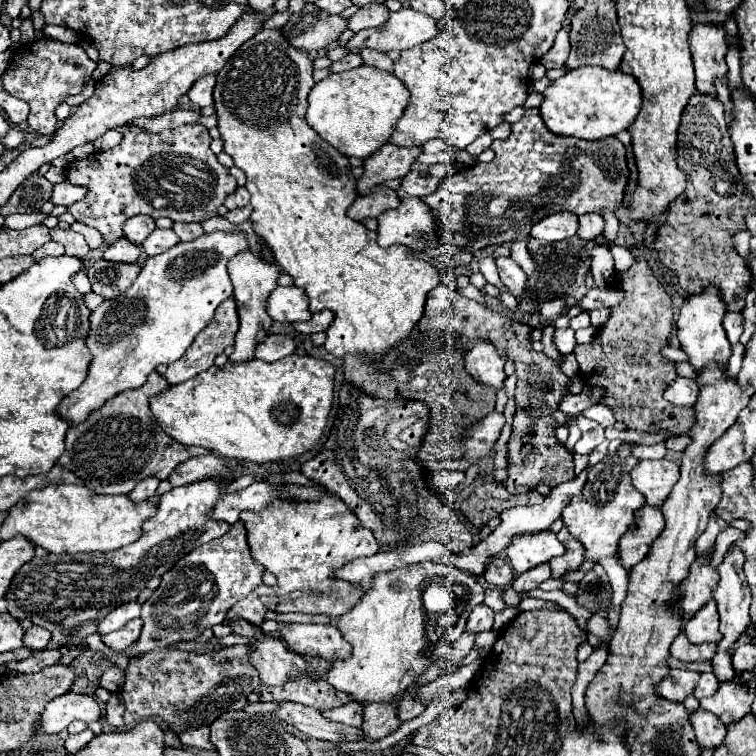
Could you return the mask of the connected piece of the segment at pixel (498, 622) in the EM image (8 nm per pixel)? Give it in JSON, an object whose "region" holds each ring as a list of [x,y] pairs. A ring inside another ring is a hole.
{"region":[[[506,607],[502,613],[498,613],[498,615],[494,617],[494,631],[500,633],[500,631],[502,631],[518,613],[520,613],[518,607]]]}

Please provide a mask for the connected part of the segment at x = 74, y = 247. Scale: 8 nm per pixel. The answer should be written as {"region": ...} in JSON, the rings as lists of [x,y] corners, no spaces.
{"region":[[[54,227],[50,229],[50,235],[52,235],[52,241],[64,245],[66,253],[68,255],[74,255],[74,257],[80,257],[84,259],[86,253],[90,251],[84,237],[80,233],[74,233],[72,229],[60,229],[60,227]]]}

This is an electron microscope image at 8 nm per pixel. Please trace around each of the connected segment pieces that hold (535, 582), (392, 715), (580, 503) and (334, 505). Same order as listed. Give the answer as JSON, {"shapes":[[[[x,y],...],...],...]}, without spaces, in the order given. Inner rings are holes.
{"shapes":[[[[540,565],[540,567],[536,567],[536,569],[530,569],[528,573],[522,573],[522,575],[518,575],[518,577],[514,579],[512,587],[514,587],[518,593],[536,589],[536,587],[538,587],[542,581],[550,579],[550,573],[544,573],[544,567],[546,567],[546,565]]],[[[402,695],[398,697],[398,701],[392,701],[392,703],[364,705],[364,723],[360,725],[360,729],[362,729],[366,741],[380,741],[400,727],[400,719],[398,719],[398,711],[396,711],[400,699],[402,699]]],[[[622,443],[616,453],[608,453],[600,463],[588,469],[588,481],[580,495],[572,497],[568,507],[562,513],[562,519],[570,533],[584,545],[586,559],[616,557],[618,559],[618,541],[632,525],[634,511],[640,509],[646,501],[640,491],[632,485],[630,471],[638,459],[630,453],[630,443]]],[[[324,489],[324,497],[320,501],[276,501],[268,509],[260,513],[242,513],[240,521],[248,531],[248,545],[252,549],[252,557],[266,567],[266,571],[274,573],[278,579],[278,591],[274,597],[262,597],[270,611],[290,613],[326,613],[336,617],[336,603],[342,607],[340,613],[346,613],[346,605],[352,603],[352,595],[360,595],[362,591],[348,585],[346,581],[336,581],[330,575],[342,565],[380,551],[378,541],[372,531],[362,527],[360,519],[340,497],[334,497],[332,491]],[[292,591],[318,591],[318,597],[300,597],[290,603],[278,605],[276,601],[282,595]]]]}

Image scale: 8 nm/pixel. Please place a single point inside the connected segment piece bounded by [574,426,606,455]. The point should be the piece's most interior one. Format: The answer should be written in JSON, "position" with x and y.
{"position":[593,438]}

